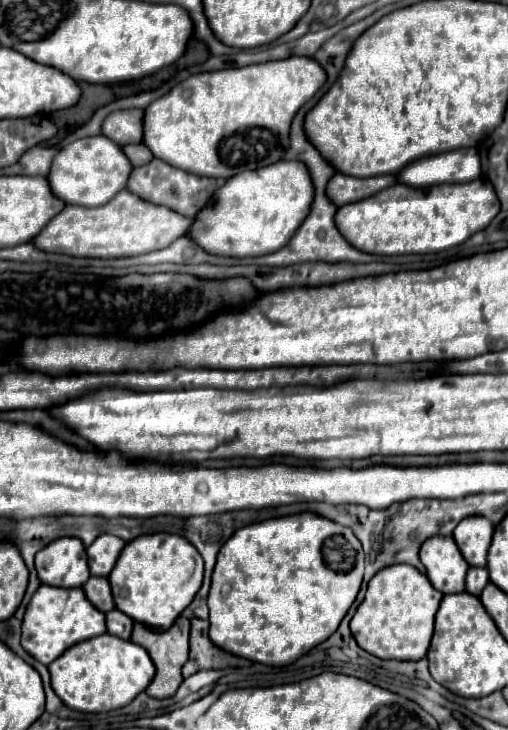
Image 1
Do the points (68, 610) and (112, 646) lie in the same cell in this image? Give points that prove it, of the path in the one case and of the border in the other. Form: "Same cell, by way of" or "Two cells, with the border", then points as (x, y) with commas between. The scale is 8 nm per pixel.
Two cells, with the border (48, 666), (73, 645), (93, 637), (98, 637), (106, 632)

